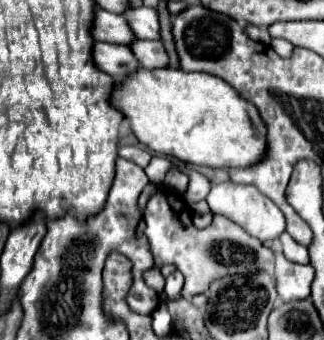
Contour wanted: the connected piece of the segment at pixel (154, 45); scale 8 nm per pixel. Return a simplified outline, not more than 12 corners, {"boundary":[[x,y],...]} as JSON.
{"boundary":[[161,41],[131,45],[143,69],[165,69],[169,55]]}

